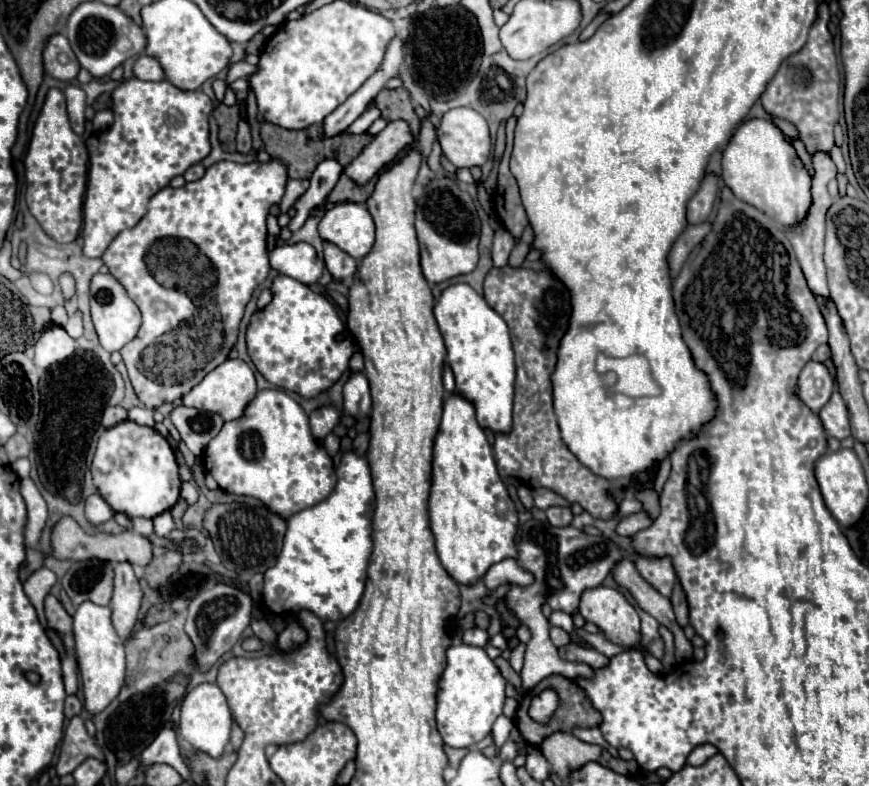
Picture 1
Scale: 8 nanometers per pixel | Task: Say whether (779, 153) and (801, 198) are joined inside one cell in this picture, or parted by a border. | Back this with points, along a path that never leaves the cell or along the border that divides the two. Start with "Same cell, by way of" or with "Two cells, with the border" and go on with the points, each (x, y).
Same cell, by way of (788, 180)

